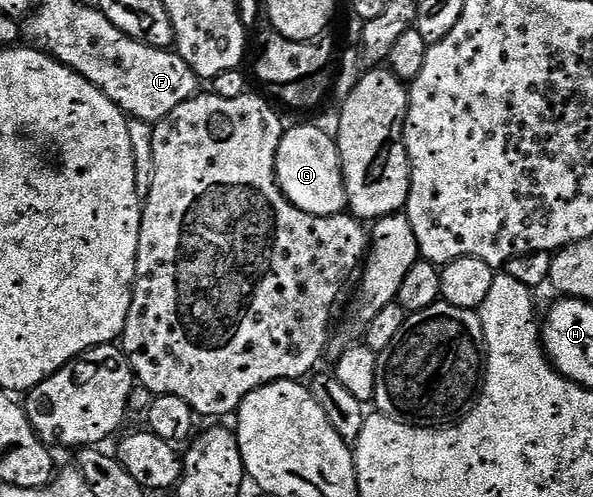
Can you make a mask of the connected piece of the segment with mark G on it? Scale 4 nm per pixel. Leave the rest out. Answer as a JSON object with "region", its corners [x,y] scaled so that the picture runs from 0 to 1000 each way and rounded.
{"region":[[[521,247],[489,254],[474,274],[467,310],[467,370],[499,416],[511,421],[511,429],[538,437],[577,431],[585,416],[585,388],[567,278]]]}

